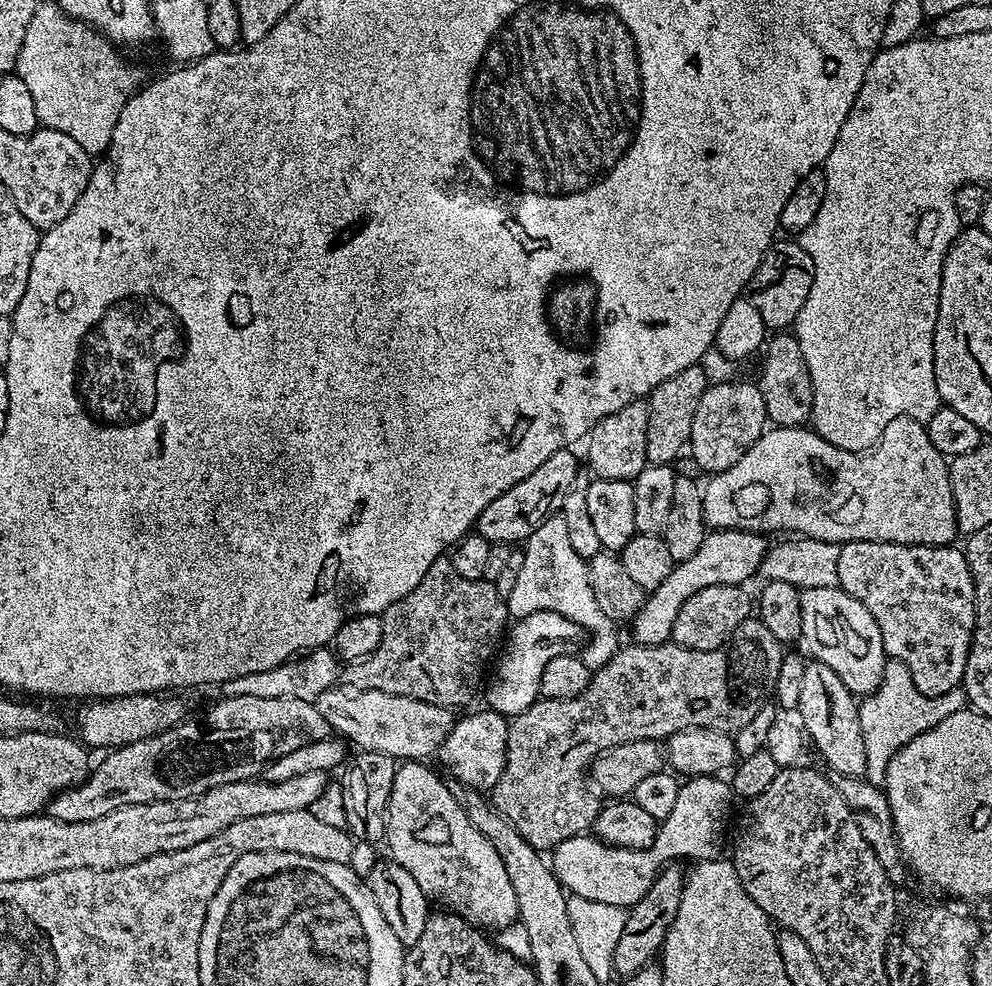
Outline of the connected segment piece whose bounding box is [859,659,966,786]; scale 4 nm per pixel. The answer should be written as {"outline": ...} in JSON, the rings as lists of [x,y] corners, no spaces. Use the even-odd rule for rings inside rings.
{"outline":[[[889,659],[884,666],[884,683],[878,693],[864,703],[859,709],[862,742],[866,742],[866,780],[869,784],[880,786],[885,782],[888,764],[895,758],[896,752],[938,726],[950,714],[961,711],[965,707],[966,697],[960,688],[952,688],[941,696],[924,696],[922,690],[914,686],[914,678],[910,678],[910,670],[906,670],[904,663]]]}

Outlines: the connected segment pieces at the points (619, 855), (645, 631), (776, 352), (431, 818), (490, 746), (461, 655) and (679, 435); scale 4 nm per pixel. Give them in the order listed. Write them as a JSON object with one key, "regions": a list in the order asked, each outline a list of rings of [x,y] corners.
{"regions":[[[[693,776],[685,779],[678,790],[678,802],[674,806],[674,814],[670,814],[670,818],[662,821],[652,847],[645,851],[636,852],[632,848],[615,848],[614,845],[605,844],[603,840],[590,834],[561,840],[555,845],[551,853],[553,856],[550,856],[550,867],[560,879],[560,885],[573,896],[581,896],[628,910],[639,900],[643,900],[652,889],[657,879],[656,867],[659,866],[660,860],[688,859],[692,860],[691,862],[707,862],[717,859],[721,855],[720,839],[724,836],[724,828],[720,825],[720,784],[718,781],[716,776]]],[[[721,528],[707,533],[702,546],[690,557],[681,560],[673,567],[672,572],[658,586],[658,590],[647,593],[640,614],[634,621],[636,627],[635,643],[662,644],[672,635],[672,623],[678,618],[678,610],[682,610],[682,602],[690,598],[690,594],[698,594],[706,586],[715,584],[743,585],[753,575],[759,573],[770,545],[763,540],[761,533],[756,530],[741,530],[739,528]]],[[[780,330],[769,335],[762,349],[763,356],[758,383],[768,420],[782,428],[803,425],[812,413],[812,383],[806,358],[802,358],[802,350],[798,346],[795,335],[788,330]]],[[[404,762],[397,767],[395,784],[392,787],[391,800],[388,803],[388,830],[386,833],[386,845],[390,851],[391,859],[397,860],[403,868],[410,870],[410,874],[414,877],[414,882],[418,882],[418,886],[422,886],[425,896],[433,901],[441,900],[441,905],[447,906],[455,911],[456,915],[463,920],[467,920],[470,924],[475,924],[481,930],[489,930],[488,928],[508,928],[518,920],[518,902],[514,886],[510,884],[510,874],[506,870],[506,866],[502,862],[502,858],[498,854],[498,850],[494,850],[494,846],[490,846],[490,842],[479,830],[474,830],[474,826],[470,822],[470,818],[466,818],[466,814],[462,814],[462,806],[458,806],[458,802],[454,802],[454,794],[450,794],[447,783],[442,779],[438,780],[430,771],[424,770],[423,765]]],[[[483,710],[472,712],[453,723],[448,736],[440,741],[438,760],[444,763],[444,768],[451,779],[462,782],[474,790],[487,793],[504,773],[508,761],[508,725],[509,721],[499,712]]],[[[441,558],[434,561],[434,563],[430,566],[430,570],[426,570],[426,574],[422,574],[422,582],[418,582],[418,586],[414,586],[414,590],[410,590],[410,594],[406,594],[406,598],[402,598],[398,602],[391,604],[390,607],[380,616],[380,621],[382,622],[382,642],[378,642],[378,650],[374,650],[369,656],[364,657],[362,660],[354,660],[343,665],[343,683],[357,692],[378,690],[379,692],[385,692],[386,694],[394,694],[395,696],[405,696],[406,698],[421,700],[422,702],[430,702],[434,706],[442,706],[449,710],[457,710],[456,708],[462,707],[463,704],[470,703],[471,700],[475,698],[476,691],[478,691],[479,688],[481,691],[482,685],[485,683],[486,672],[484,676],[484,667],[488,664],[487,642],[480,636],[464,636],[468,632],[468,624],[464,621],[464,611],[466,611],[467,608],[474,607],[476,600],[480,600],[480,612],[484,615],[484,624],[488,627],[489,634],[492,636],[498,635],[500,627],[502,627],[504,623],[507,625],[510,617],[508,615],[508,605],[505,597],[496,593],[495,583],[489,582],[487,579],[467,580],[466,578],[462,578],[458,574],[458,570],[454,570],[451,559]]],[[[689,366],[676,376],[666,378],[647,397],[648,425],[646,426],[646,458],[648,464],[672,464],[680,456],[680,451],[689,447],[694,426],[694,410],[708,389],[709,377],[704,377],[703,367]]]]}

